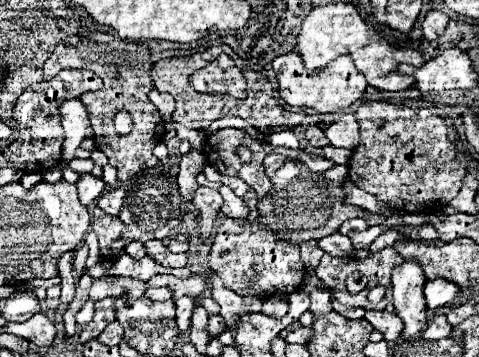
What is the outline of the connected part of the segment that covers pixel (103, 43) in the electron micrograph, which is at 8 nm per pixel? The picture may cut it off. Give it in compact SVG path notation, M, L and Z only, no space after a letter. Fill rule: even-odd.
M108 32L76 34L60 42L52 56L46 60L44 80L52 80L64 68L88 68L96 72L104 82L101 90L86 92L79 99L90 114L90 124L94 128L94 144L108 156L110 164L118 170L118 180L130 180L142 170L156 166L158 158L152 154L152 148L164 136L164 120L156 106L148 100L148 92L154 88L150 80L152 60L148 48L144 44L120 40L118 36ZM118 56L122 56L122 60L118 60ZM122 108L130 110L134 120L134 132L128 136L118 136L114 132L114 114Z

